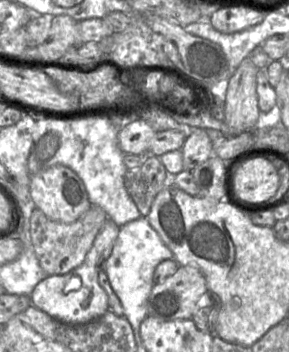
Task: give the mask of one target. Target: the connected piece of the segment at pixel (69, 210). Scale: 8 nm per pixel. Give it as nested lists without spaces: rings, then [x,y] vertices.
[[[64,165],[35,174],[29,191],[36,208],[62,223],[75,222],[92,206],[83,181]]]

